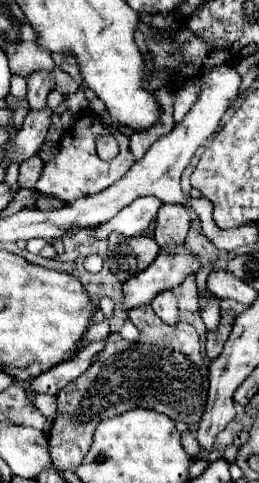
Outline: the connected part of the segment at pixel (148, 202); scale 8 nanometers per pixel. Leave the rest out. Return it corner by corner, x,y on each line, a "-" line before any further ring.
152,196
136,198
130,206
120,210
116,218
102,224
102,230
106,236
110,232
120,232
124,236
144,236
144,232
150,228
152,220
156,218
156,212
160,206
162,206
160,200

